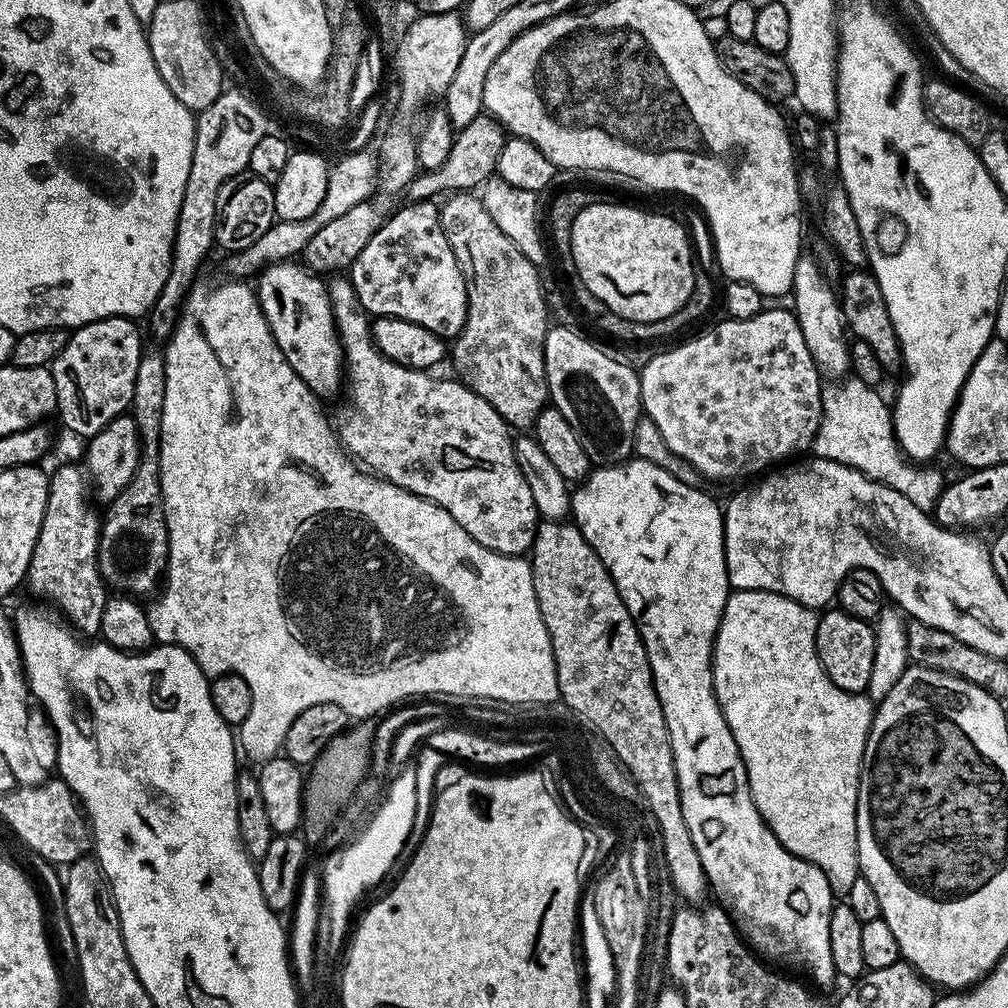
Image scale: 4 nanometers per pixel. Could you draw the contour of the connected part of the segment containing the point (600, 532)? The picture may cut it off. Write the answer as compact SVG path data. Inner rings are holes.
M629 458L622 464L606 464L593 467L586 479L579 481L578 487L572 492L571 519L580 533L594 546L598 558L606 566L610 578L618 586L622 594L622 602L626 610L636 620L636 629L644 643L646 658L650 662L652 671L652 681L658 694L658 702L662 706L662 718L666 718L666 730L670 738L670 746L674 754L674 766L676 767L676 777L678 778L678 790L682 798L682 818L686 818L686 826L690 830L690 838L694 838L694 850L698 850L698 858L702 858L704 873L708 876L708 882L713 893L717 892L724 901L722 907L733 921L739 925L738 931L745 941L750 942L753 952L761 957L773 960L771 963L789 964L792 968L804 968L804 972L809 976L807 979L813 985L828 984L831 980L837 979L836 967L832 965L830 958L830 913L834 903L834 893L828 884L826 874L818 866L790 854L778 842L778 838L768 828L767 822L758 814L754 806L754 798L750 794L748 785L748 775L746 766L742 762L742 754L738 750L738 742L734 742L734 734L726 722L726 718L720 709L720 703L714 690L712 681L712 647L716 645L716 635L718 626L722 622L724 607L730 595L730 585L728 583L728 567L724 557L724 514L721 505L716 505L716 500L712 496L707 496L700 489L700 486L693 486L680 481L672 473L668 473L662 466L656 466L653 462L639 458Z

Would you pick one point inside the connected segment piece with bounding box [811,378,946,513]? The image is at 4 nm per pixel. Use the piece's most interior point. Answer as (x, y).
(856, 428)

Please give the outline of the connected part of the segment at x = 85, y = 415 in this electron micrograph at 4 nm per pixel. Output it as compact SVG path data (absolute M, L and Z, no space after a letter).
M111 316L108 320L95 320L89 324L83 324L78 329L75 329L69 335L66 346L62 346L62 354L58 354L58 358L54 358L50 365L50 371L54 378L54 386L56 387L56 406L55 411L60 412L60 420L73 432L76 436L84 436L90 438L94 434L98 434L105 428L106 425L114 418L125 415L131 409L132 399L134 398L134 378L138 374L138 362L142 355L142 347L140 348L140 332L136 329L137 321L126 316Z

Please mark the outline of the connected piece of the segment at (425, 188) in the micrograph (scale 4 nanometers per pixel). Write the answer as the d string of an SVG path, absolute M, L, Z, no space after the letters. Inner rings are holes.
M487 114L478 115L468 126L455 133L450 154L440 168L421 171L408 183L407 199L412 202L432 200L436 196L443 197L461 190L479 189L494 176L505 143L506 132L500 121Z

